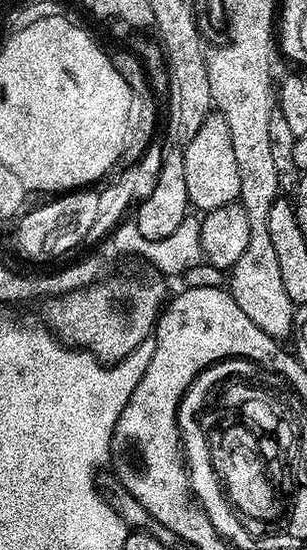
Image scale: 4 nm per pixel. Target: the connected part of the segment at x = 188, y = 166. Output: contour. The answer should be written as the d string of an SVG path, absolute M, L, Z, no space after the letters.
M212 111L200 123L200 131L192 135L183 151L187 199L194 209L209 211L216 207L233 205L239 200L240 167L236 167L236 154L232 152L232 135L224 115Z

